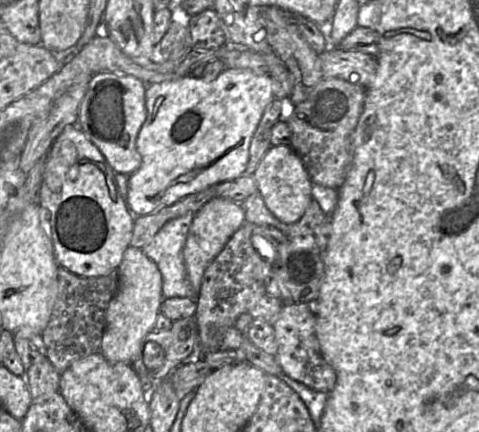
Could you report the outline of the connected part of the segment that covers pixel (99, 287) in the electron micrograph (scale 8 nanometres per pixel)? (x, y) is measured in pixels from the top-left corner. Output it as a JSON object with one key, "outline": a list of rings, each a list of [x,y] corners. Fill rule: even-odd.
{"outline":[[[59,267],[58,295],[48,325],[41,332],[47,358],[61,374],[74,362],[100,351],[105,329],[105,315],[118,290],[117,271],[106,276],[85,278]]]}

